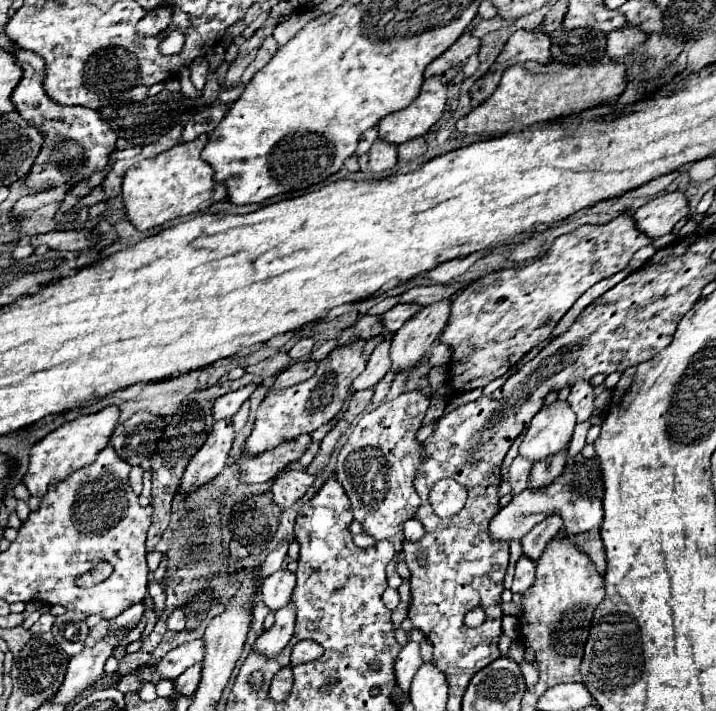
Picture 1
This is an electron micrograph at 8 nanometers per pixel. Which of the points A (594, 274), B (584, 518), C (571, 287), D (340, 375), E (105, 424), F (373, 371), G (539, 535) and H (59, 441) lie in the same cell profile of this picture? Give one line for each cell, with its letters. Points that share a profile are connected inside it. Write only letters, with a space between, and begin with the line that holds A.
A C
B
D
E H
F
G

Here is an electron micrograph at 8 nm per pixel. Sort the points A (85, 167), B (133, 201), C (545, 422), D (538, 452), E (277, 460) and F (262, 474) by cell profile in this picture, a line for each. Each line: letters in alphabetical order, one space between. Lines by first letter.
A
B
C D
E F

